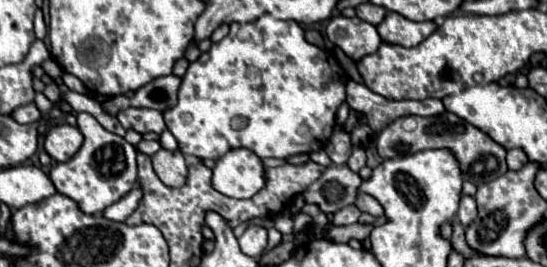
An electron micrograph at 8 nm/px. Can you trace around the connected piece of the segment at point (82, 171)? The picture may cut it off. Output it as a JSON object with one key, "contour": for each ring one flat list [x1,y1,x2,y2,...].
{"contour":[[77,113,77,127,83,133,85,141,83,147,75,153,73,159,65,163,57,163,51,169,51,181,57,187,59,193,71,197,83,213,95,215,107,209,109,205,117,203,121,197,125,197,137,183,137,149,127,143,123,137,103,129,99,121,89,113]]}

